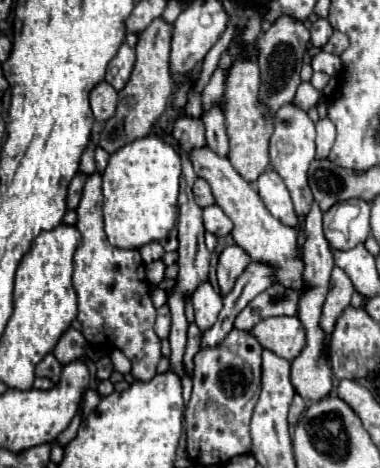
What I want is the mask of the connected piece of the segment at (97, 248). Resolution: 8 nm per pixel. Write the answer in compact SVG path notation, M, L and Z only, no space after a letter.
M92 173L82 189L82 199L76 209L76 229L82 241L74 253L72 283L78 295L78 321L90 345L100 347L100 337L120 349L132 361L132 375L140 381L150 381L156 375L160 361L160 339L154 333L156 307L150 299L144 261L138 249L118 249L108 243L102 221L102 177Z

